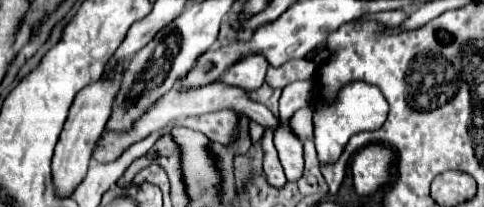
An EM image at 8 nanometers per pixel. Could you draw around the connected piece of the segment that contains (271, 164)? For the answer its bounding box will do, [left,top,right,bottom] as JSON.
[261,128,287,186]

